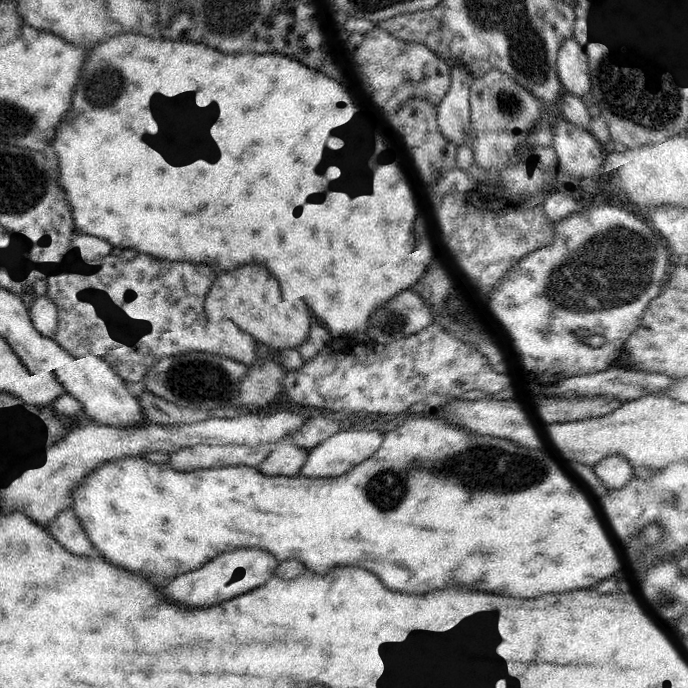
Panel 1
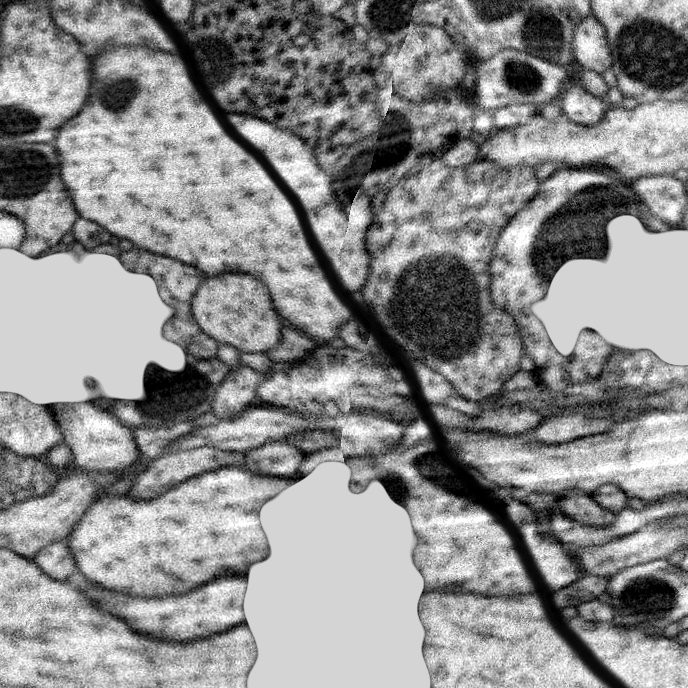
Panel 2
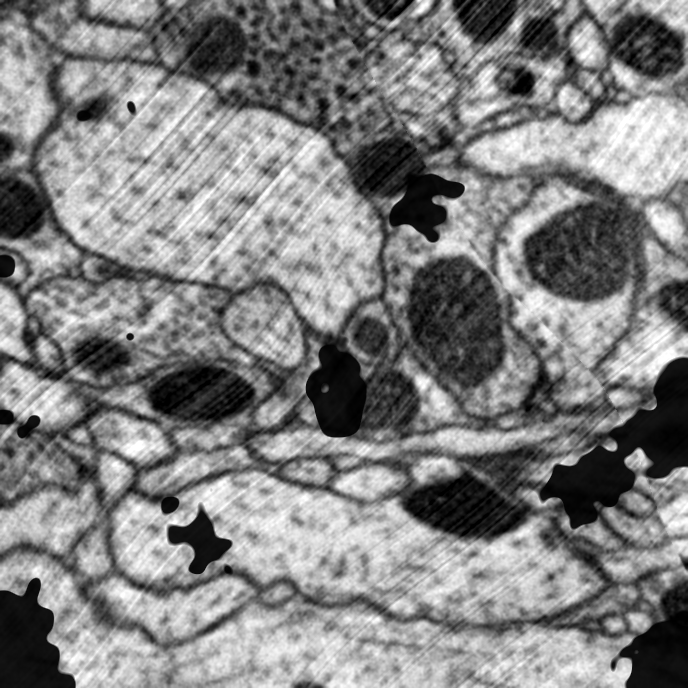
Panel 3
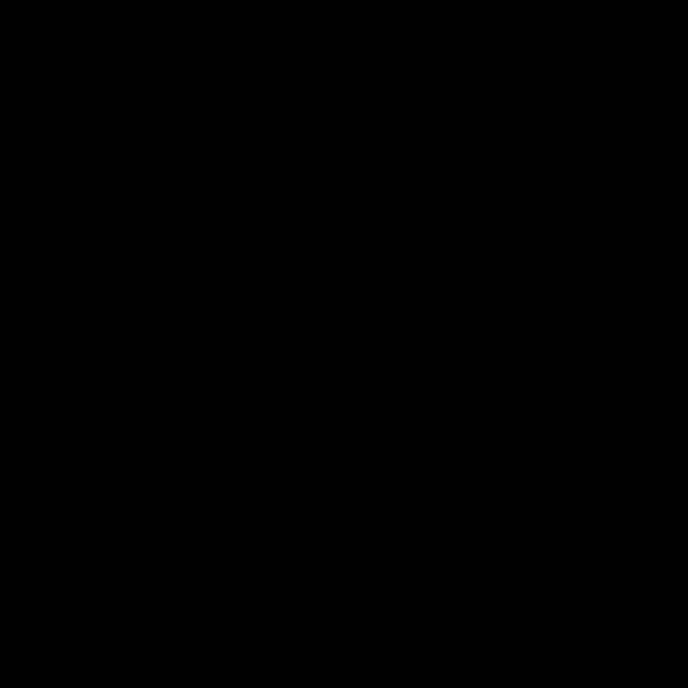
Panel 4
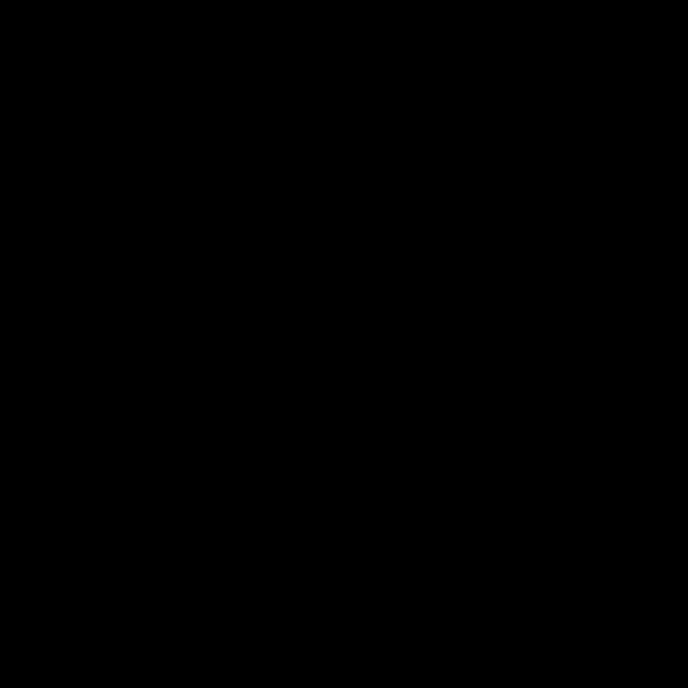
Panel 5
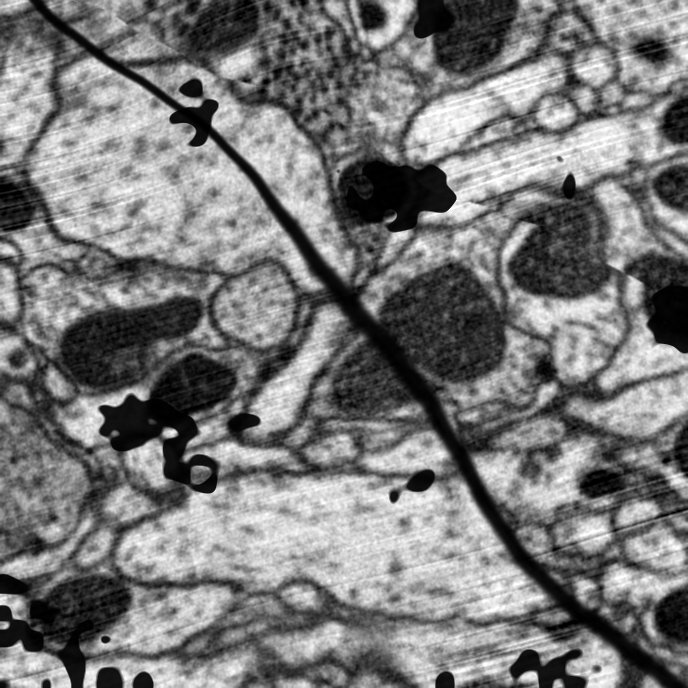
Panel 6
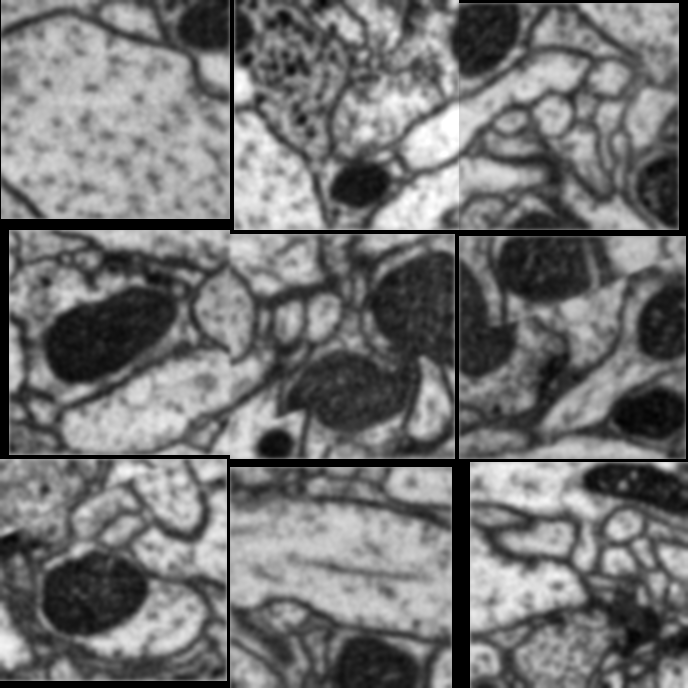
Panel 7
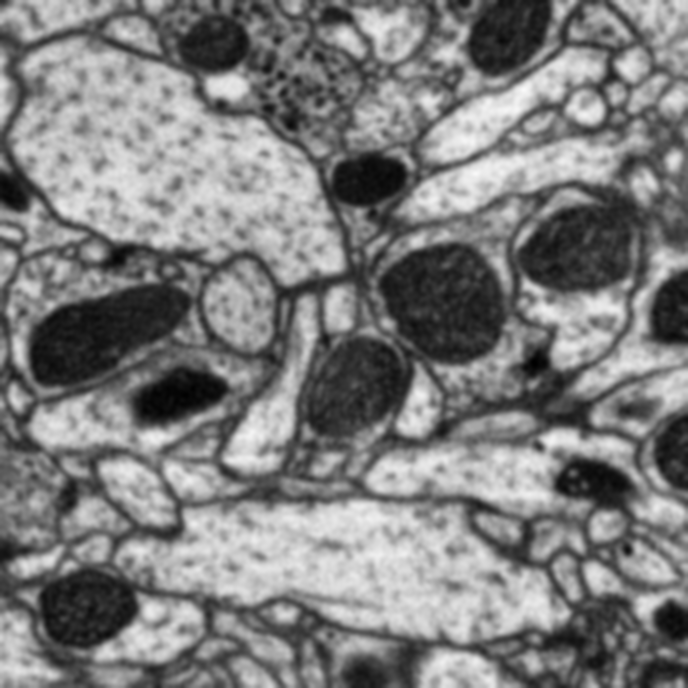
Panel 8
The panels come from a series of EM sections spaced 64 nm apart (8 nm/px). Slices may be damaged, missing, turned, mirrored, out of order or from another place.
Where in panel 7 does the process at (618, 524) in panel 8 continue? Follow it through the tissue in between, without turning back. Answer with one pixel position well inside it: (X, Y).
(626, 525)

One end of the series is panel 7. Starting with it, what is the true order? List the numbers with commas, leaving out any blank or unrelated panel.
7, 8, 6, 3, 2, 1

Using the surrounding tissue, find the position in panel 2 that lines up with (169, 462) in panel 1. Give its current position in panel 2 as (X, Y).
(150, 481)

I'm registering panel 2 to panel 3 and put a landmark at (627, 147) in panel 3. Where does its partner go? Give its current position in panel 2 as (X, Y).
(632, 141)

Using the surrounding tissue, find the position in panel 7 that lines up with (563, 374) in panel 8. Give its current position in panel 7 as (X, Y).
(573, 382)

